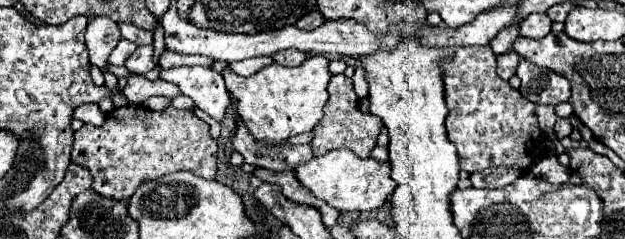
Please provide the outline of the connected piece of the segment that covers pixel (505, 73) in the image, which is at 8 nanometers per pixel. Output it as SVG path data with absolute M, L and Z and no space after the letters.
M509 50L505 54L499 54L497 56L497 74L503 78L503 80L509 80L513 74L515 74L515 68L517 68L517 62L519 62L519 56Z

